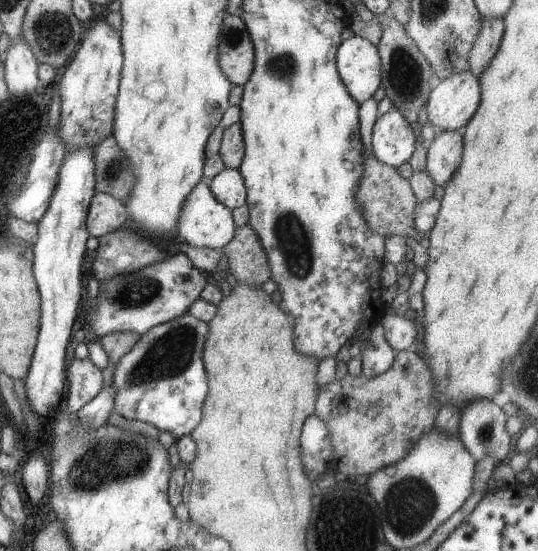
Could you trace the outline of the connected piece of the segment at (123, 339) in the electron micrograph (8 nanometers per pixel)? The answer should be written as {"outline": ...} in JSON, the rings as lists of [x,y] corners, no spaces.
{"outline":[[[109,332],[102,337],[96,339],[101,345],[105,356],[107,356],[107,366],[101,370],[101,376],[103,377],[103,384],[107,386],[112,381],[113,366],[115,362],[123,356],[129,349],[137,342],[139,334],[135,332]]]}

